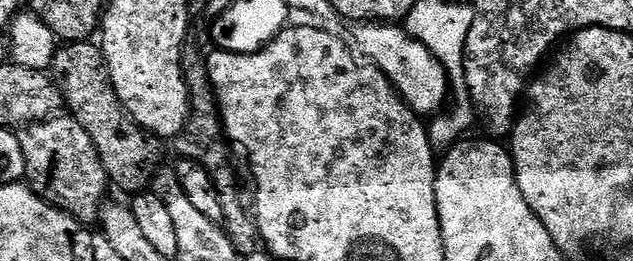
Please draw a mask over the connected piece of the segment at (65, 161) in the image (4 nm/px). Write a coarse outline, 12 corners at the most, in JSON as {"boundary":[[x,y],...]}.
{"boundary":[[52,117],[18,132],[25,182],[73,218],[109,188],[89,133]]}

